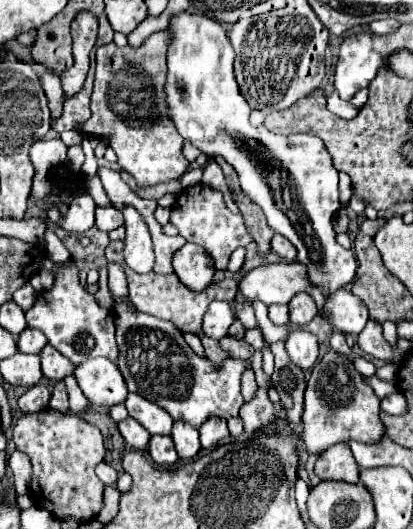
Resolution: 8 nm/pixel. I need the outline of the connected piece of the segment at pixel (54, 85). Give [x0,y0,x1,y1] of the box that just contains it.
[40,68,62,118]

